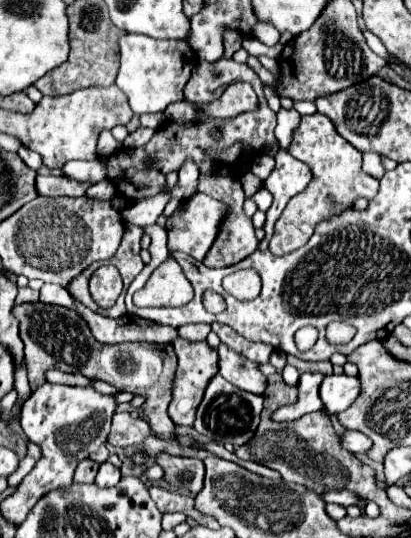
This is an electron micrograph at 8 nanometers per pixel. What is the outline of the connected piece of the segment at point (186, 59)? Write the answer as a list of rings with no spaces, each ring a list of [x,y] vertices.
[[[126,33],[118,39],[118,45],[120,45],[122,59],[120,59],[120,71],[116,77],[116,85],[126,93],[130,107],[136,115],[160,113],[170,103],[184,99],[182,89],[198,61],[190,45],[190,35],[184,39],[156,41],[156,39],[144,39],[144,35]]]

